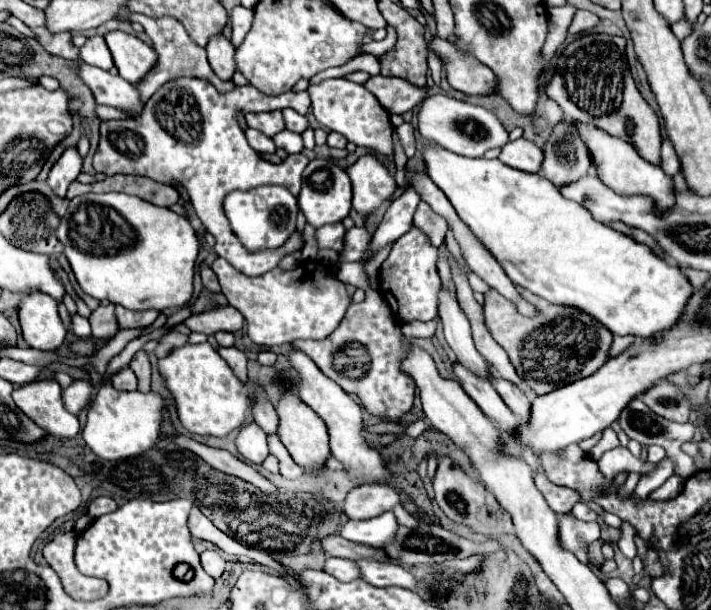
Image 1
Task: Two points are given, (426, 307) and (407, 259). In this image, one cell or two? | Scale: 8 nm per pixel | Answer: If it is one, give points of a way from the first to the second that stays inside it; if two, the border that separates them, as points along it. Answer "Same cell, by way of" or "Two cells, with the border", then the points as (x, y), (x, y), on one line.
Same cell, by way of (426, 306)

